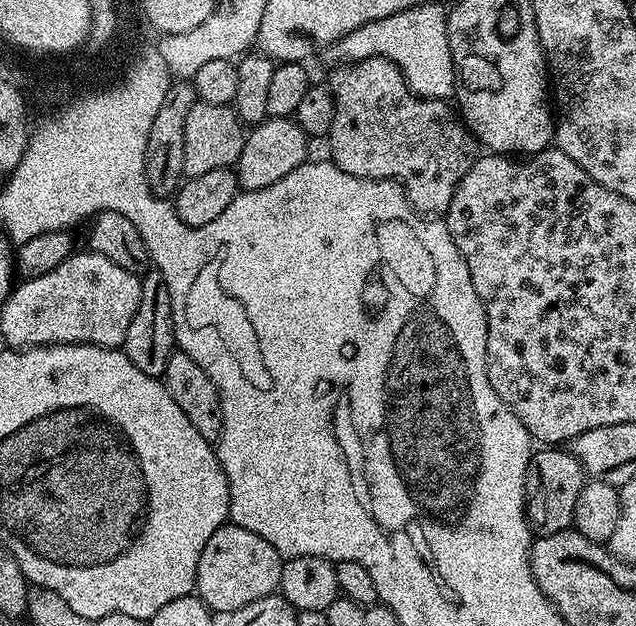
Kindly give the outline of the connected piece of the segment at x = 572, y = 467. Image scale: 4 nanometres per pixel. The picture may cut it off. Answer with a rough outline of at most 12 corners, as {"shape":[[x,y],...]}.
{"shape":[[563,447],[532,452],[523,509],[535,537],[572,528],[585,483]]}

